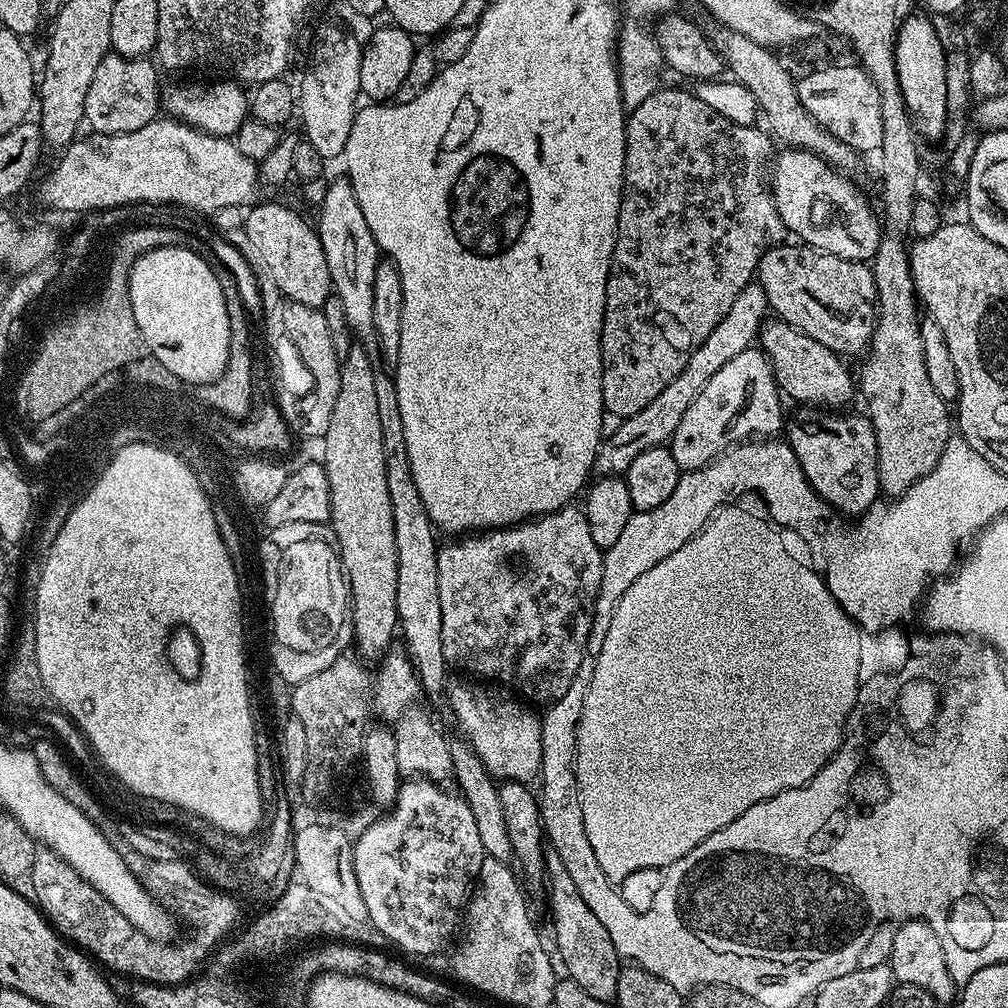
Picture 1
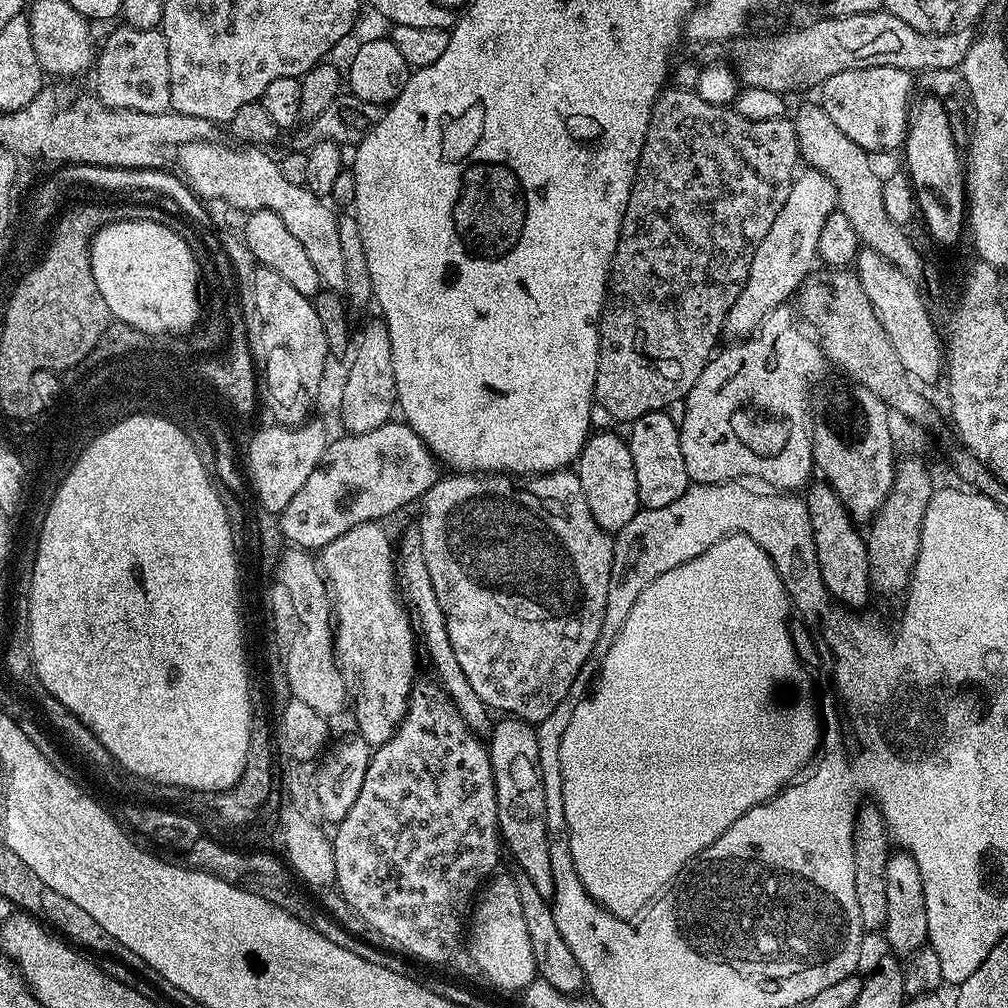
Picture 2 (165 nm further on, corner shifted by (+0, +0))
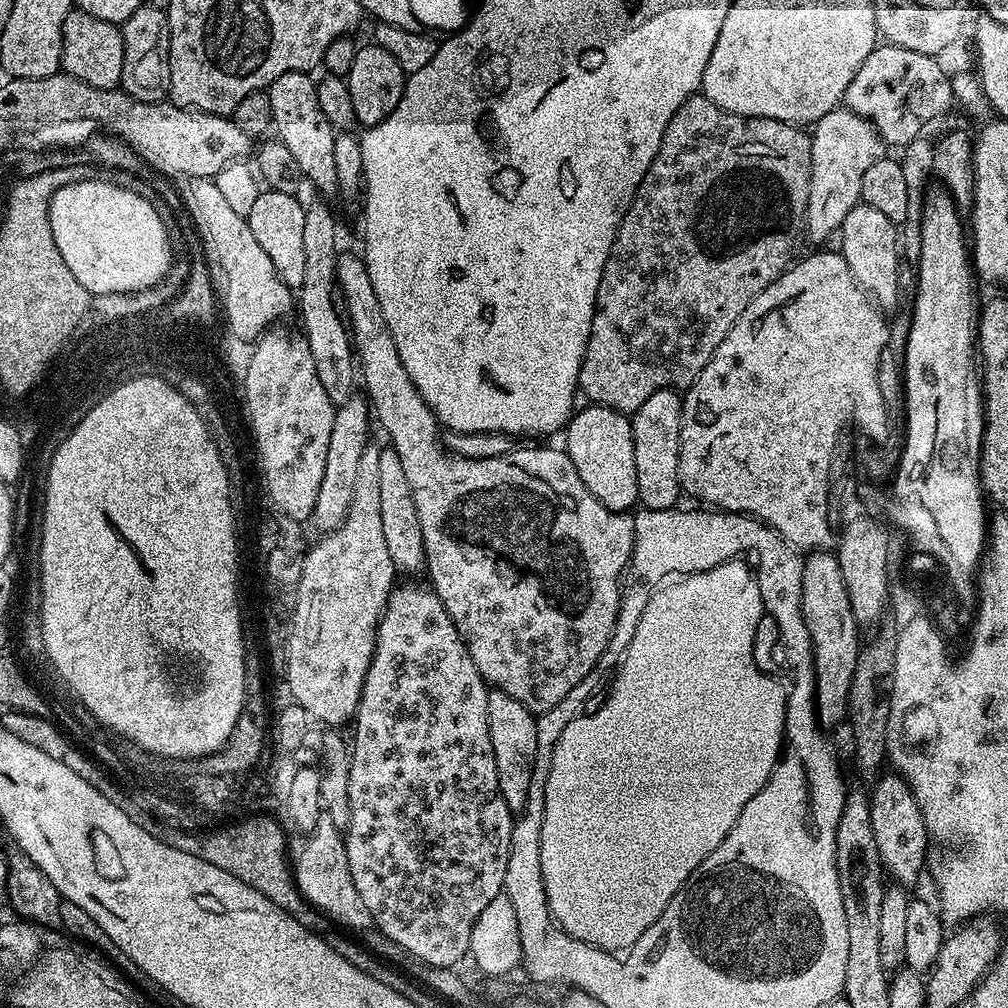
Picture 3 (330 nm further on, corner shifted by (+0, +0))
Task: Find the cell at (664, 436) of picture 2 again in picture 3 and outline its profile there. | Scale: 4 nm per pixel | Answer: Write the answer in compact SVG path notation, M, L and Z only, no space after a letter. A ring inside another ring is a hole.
M663 388L650 394L650 398L646 398L646 402L642 402L642 406L638 406L638 410L631 413L634 470L638 470L638 504L641 509L666 510L677 507L676 499L682 495L680 486L680 419L686 404L685 401L680 401L680 396L681 393L675 388Z

